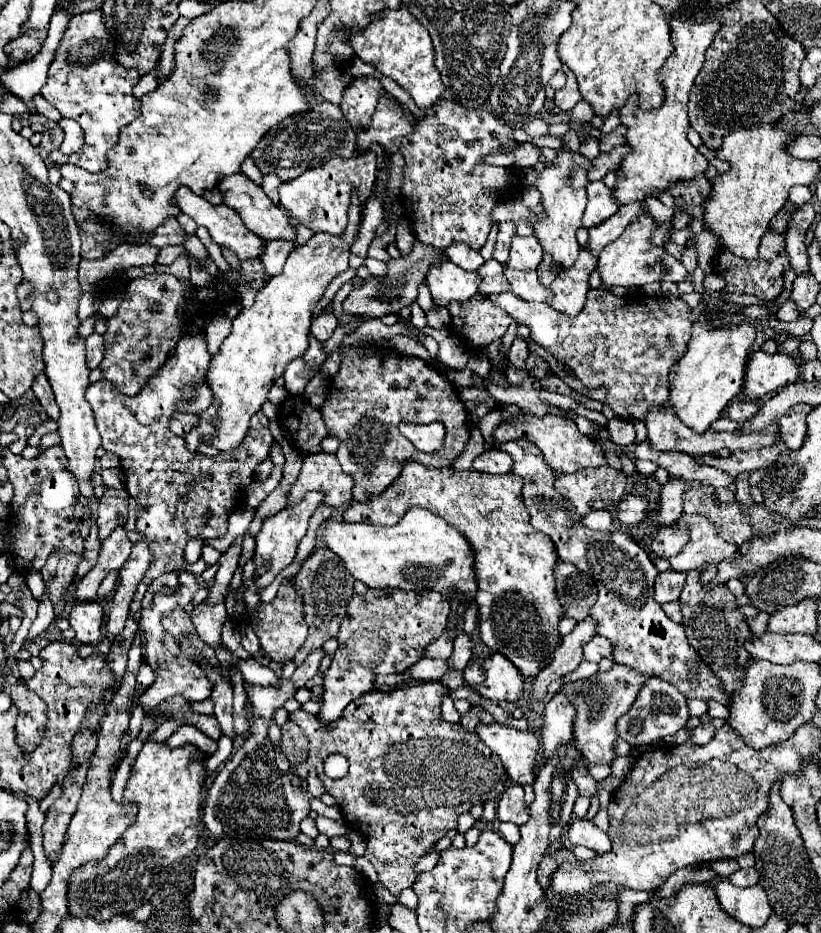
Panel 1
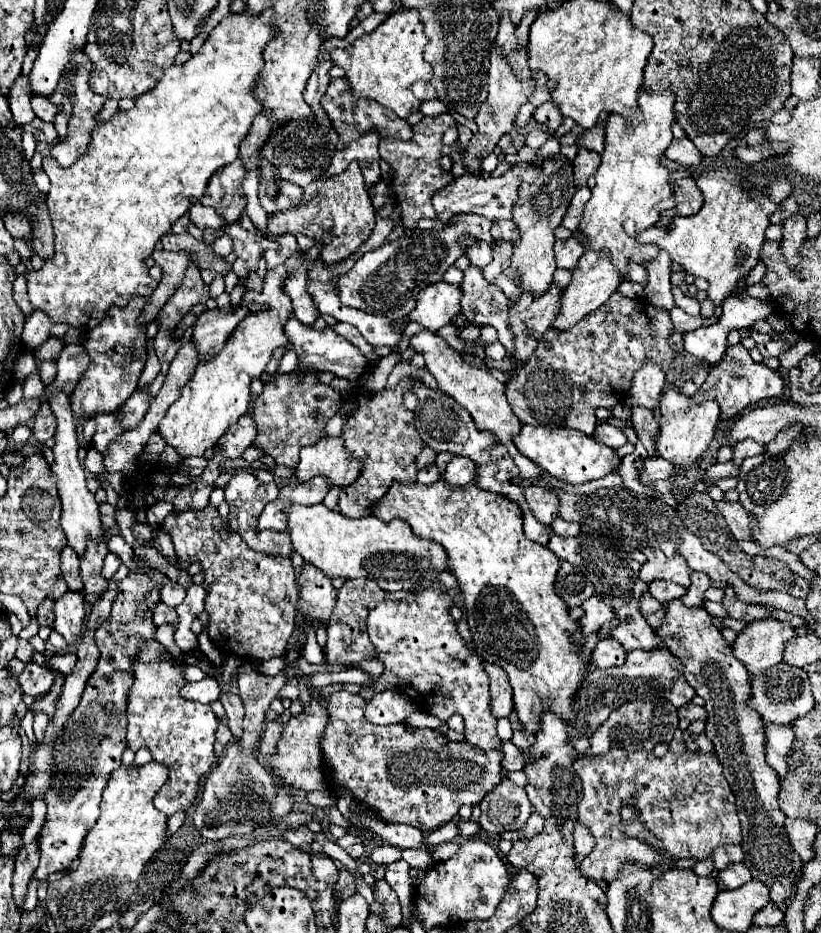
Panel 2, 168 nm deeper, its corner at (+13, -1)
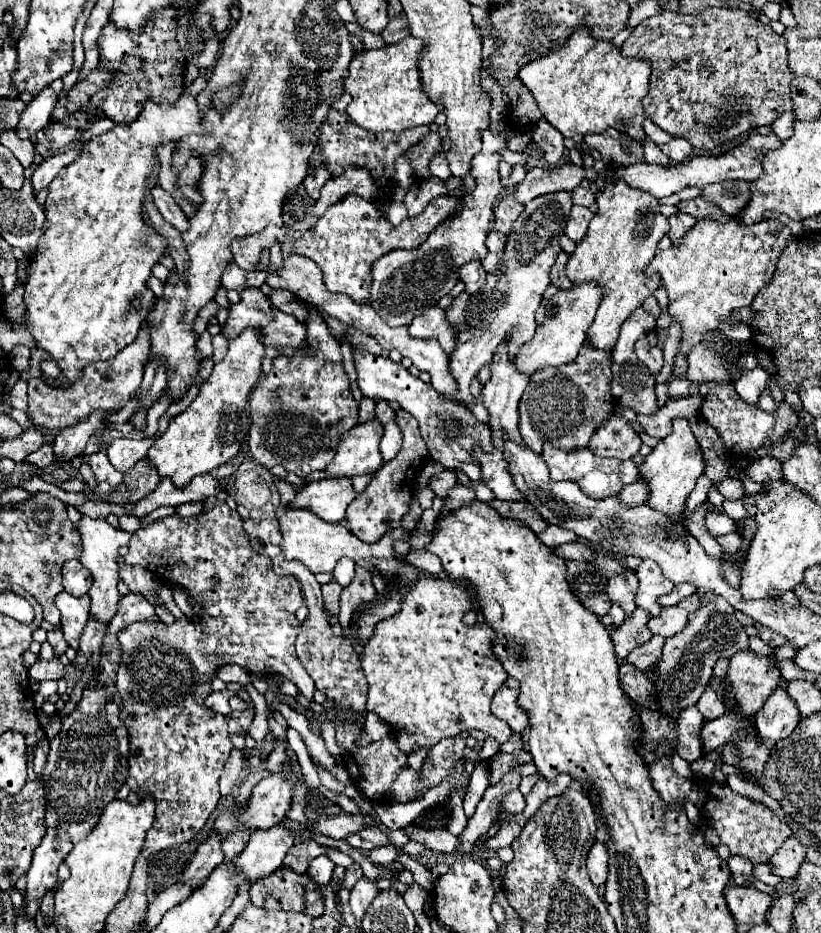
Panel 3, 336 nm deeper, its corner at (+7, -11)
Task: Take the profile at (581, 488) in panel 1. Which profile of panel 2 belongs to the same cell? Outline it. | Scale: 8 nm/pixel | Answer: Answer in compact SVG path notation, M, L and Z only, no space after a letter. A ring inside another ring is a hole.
M531 485L531 487L523 487L523 497L539 523L549 525L557 517L559 499L551 491L543 491L541 487Z

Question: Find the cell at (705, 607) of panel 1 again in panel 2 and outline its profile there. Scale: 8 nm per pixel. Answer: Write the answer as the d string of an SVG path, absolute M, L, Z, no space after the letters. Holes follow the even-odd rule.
M679 599L667 603L663 623L655 633L667 647L671 647L671 651L679 651L679 655L683 655L685 679L697 691L697 695L705 699L705 709L709 713L705 735L713 741L715 755L723 765L723 775L737 799L739 819L743 825L743 863L751 869L753 879L759 879L769 887L771 901L785 911L787 899L795 895L795 883L799 883L803 861L787 843L783 811L779 809L777 801L779 777L765 759L761 715L747 705L751 699L747 669L731 655L731 647L725 643L723 635L711 627L711 619L703 607L689 609ZM675 635L679 635L677 641L673 639Z

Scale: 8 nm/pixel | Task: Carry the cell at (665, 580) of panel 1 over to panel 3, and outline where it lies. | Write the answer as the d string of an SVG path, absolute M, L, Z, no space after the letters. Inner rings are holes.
M679 583L669 595L659 597L659 605L661 605L661 607L665 607L665 605L677 605L677 603L681 603L685 597L689 597L689 595L693 595L693 593L695 593L695 587L693 587L693 585L689 585L689 583Z

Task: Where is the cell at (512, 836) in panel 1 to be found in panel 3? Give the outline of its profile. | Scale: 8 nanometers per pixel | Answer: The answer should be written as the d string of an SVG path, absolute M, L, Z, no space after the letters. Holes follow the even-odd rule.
M407 825L405 835L409 837L409 841L417 841L421 845L425 845L427 849L435 851L435 853L449 853L449 855L457 855L459 851L459 839L455 835L451 835L447 829L423 829L423 827L415 827L415 825Z

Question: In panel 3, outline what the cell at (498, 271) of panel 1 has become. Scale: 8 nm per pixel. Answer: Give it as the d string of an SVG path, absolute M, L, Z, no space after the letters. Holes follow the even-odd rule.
M461 293L459 297L455 297L453 305L447 309L447 321L457 329L461 331L465 327L465 309L469 305L469 299L471 295L469 293Z

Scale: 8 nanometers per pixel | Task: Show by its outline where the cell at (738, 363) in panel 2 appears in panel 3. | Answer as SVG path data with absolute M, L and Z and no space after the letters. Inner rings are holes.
M713 385L709 395L705 397L705 401L701 405L701 415L703 415L703 419L707 419L707 423L711 423L719 431L725 447L731 453L745 453L751 449L771 445L771 443L779 441L789 429L793 429L797 425L797 415L789 407L787 401L779 401L775 413L767 413L757 405L745 403L737 395L733 385Z

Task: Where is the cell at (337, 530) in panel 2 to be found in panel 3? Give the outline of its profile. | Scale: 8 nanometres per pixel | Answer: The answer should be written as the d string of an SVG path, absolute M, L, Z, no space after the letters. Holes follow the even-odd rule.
M277 479L275 487L281 493L281 507L277 509L277 519L279 519L279 525L281 525L281 533L283 533L283 541L281 541L283 547L281 547L281 551L283 551L285 559L289 559L289 561L291 559L299 559L311 573L325 573L325 571L331 573L341 557L349 557L349 559L355 561L355 565L365 567L369 573L375 573L375 571L381 573L383 581L387 585L393 585L393 587L395 587L395 583L399 583L399 587L409 587L421 577L421 571L417 567L413 567L411 563L407 563L403 555L395 555L395 549L393 549L393 543L397 539L411 539L409 531L399 527L395 531L389 531L385 537L381 537L373 545L371 543L363 543L343 523L331 525L331 523L321 521L311 511L287 509L287 505L283 505L283 495L295 495L293 485L289 485L283 479Z

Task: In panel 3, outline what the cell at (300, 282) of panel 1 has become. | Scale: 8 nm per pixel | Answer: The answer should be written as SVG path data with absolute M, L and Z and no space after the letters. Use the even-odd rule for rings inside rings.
M245 329L239 337L229 341L227 355L223 361L215 363L195 401L169 421L167 431L149 449L149 459L161 477L171 477L177 487L185 487L195 475L211 473L239 453L249 437L247 401L253 385L259 381L263 357L265 345L261 343L261 333L257 333L257 329Z

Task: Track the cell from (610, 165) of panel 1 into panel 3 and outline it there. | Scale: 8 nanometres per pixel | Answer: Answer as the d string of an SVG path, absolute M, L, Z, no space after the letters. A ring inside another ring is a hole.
M589 179L581 181L579 187L573 189L573 205L583 205L583 207L589 207L591 211L597 211L595 195L591 193L591 181Z

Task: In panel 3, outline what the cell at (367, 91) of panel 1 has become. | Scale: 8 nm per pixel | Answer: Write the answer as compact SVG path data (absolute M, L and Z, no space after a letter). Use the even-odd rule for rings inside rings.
M329 107L327 121L321 127L319 135L319 145L321 145L321 155L327 165L327 169L337 177L341 175L347 167L365 167L371 171L371 175L385 187L393 185L393 175L395 175L395 159L417 145L423 135L429 133L429 125L417 127L413 131L401 131L401 133L369 133L367 129L361 129L359 125L353 125L349 121L349 115L345 111L337 111L335 107Z

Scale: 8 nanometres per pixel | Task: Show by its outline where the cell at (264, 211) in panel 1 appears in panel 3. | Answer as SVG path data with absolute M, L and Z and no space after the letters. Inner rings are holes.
M305 301L299 303L309 309L305 325L307 343L315 347L313 355L295 353L287 359L289 363L285 363L285 355L273 359L271 373L255 385L249 397L249 453L267 469L283 465L287 471L307 477L331 463L339 437L357 425L357 401L349 391L339 341L329 333L325 317Z

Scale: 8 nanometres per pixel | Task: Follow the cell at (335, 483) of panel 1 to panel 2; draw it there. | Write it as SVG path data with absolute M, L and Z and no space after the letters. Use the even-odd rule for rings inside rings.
M323 437L319 443L303 447L295 479L309 481L323 473L331 485L351 485L361 475L363 463L345 451L341 437Z

